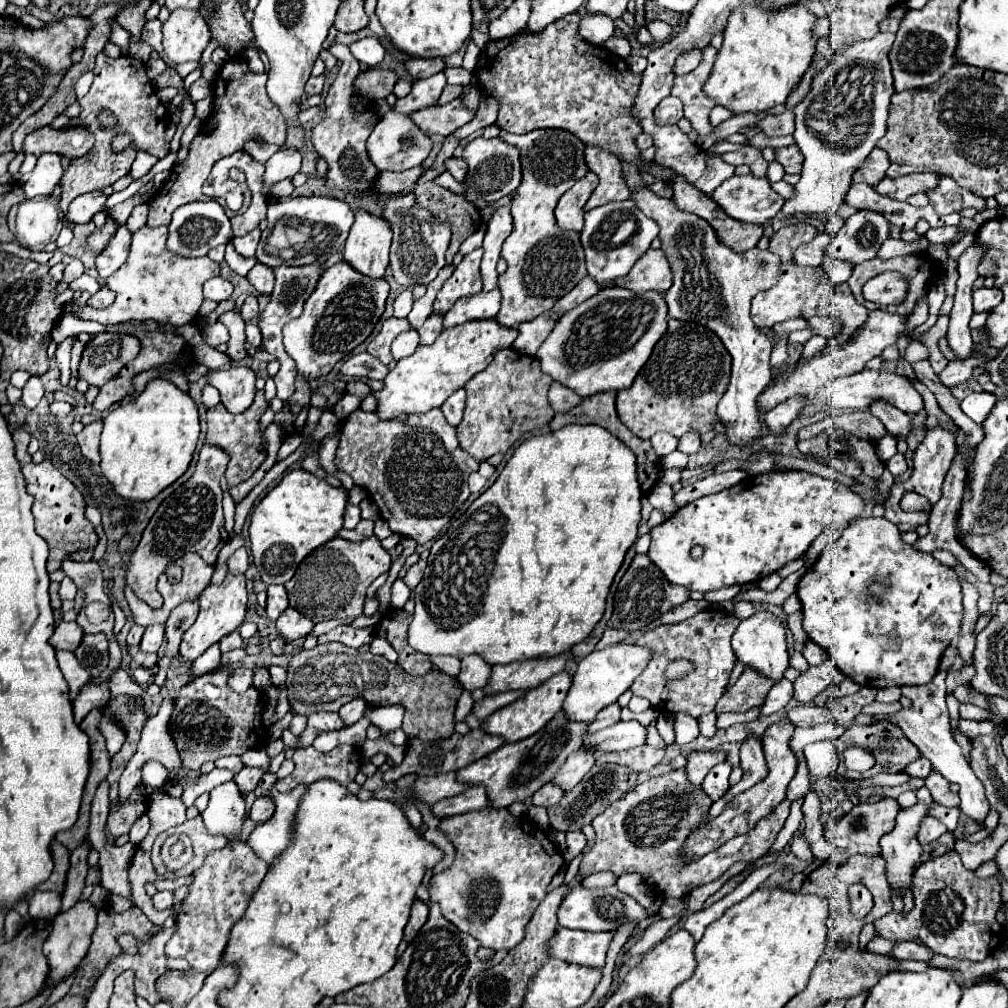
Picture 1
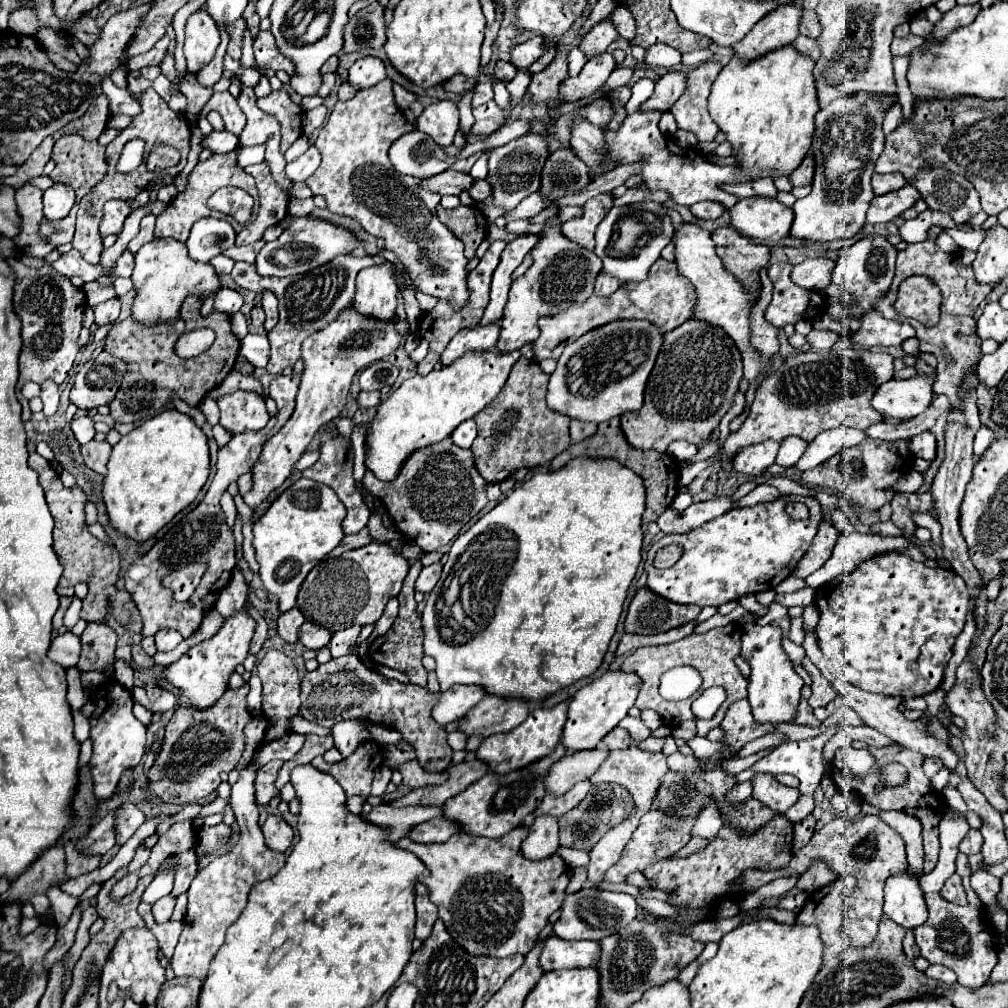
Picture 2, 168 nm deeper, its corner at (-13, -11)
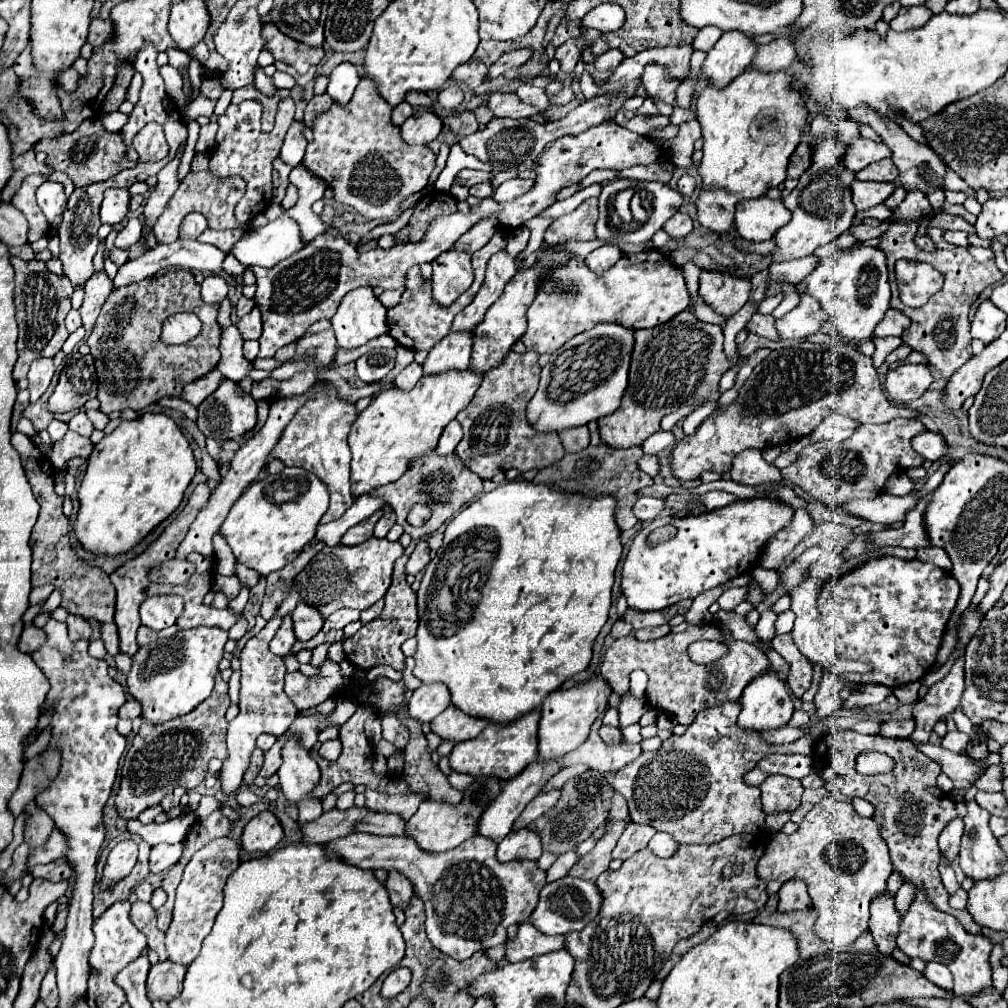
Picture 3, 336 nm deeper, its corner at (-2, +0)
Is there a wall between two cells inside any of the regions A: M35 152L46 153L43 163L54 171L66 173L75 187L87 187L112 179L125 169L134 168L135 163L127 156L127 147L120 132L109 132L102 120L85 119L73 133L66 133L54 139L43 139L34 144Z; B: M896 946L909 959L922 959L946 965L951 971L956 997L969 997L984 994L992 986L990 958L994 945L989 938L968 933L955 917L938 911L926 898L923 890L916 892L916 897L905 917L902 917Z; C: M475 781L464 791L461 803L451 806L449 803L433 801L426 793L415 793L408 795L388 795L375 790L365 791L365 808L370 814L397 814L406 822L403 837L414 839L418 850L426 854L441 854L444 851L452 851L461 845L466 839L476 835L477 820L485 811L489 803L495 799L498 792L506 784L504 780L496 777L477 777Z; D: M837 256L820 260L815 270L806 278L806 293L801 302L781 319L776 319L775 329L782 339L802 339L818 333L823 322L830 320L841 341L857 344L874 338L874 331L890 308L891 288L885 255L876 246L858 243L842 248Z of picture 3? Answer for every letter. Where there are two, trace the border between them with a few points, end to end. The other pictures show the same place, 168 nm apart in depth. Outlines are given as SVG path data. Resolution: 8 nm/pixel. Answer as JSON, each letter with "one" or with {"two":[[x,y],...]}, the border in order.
{"A":"one","B":"one","C":{"two":[[427,797],[417,810],[405,821]]},"D":{"two":[[806,292],[817,302],[830,319]]}}

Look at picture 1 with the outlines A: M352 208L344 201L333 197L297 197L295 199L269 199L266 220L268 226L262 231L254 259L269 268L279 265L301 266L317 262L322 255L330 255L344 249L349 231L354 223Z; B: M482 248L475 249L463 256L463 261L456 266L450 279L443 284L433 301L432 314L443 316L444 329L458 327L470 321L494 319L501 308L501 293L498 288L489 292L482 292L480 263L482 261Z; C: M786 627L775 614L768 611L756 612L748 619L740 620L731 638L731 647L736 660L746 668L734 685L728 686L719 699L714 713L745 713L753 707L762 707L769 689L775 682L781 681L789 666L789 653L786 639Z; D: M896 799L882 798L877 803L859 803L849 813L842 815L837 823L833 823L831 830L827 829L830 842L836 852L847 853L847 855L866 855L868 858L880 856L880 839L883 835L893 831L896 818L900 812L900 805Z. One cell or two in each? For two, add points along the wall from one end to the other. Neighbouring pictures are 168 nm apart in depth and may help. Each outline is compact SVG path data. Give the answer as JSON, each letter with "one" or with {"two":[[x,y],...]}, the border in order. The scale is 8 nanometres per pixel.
{"A":"one","B":{"two":[[481,292],[479,291],[460,298],[444,316]]},"C":{"two":[[746,668],[750,667],[762,677],[769,678],[774,682]]},"D":"one"}

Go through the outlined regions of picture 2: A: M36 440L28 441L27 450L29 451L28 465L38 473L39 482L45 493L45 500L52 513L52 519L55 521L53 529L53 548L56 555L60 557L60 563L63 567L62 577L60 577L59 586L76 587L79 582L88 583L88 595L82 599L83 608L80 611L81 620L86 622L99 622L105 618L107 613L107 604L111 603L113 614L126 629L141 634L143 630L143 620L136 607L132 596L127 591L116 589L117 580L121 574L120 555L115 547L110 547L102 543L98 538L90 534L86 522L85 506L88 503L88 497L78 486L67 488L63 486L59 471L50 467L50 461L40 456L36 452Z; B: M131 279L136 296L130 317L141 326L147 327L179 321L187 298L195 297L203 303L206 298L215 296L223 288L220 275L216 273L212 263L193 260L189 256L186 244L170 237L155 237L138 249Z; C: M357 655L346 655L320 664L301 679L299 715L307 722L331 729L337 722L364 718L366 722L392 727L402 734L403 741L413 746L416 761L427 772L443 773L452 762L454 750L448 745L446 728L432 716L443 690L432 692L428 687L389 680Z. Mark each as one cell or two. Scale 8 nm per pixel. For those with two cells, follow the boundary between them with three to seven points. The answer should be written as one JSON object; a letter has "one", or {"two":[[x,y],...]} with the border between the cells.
{"A":"one","B":"one","C":"one"}

